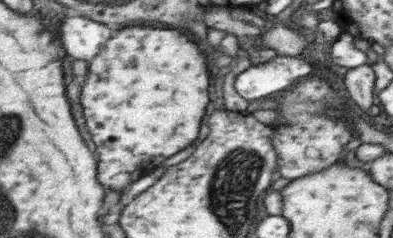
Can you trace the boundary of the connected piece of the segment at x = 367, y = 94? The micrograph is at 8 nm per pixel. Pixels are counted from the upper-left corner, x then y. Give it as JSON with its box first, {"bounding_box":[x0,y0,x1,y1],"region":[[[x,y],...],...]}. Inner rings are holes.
{"bounding_box":[344,64,377,114],"region":[[[370,64],[348,69],[344,84],[351,96],[351,104],[365,114],[377,102],[375,90],[376,75]]]}

